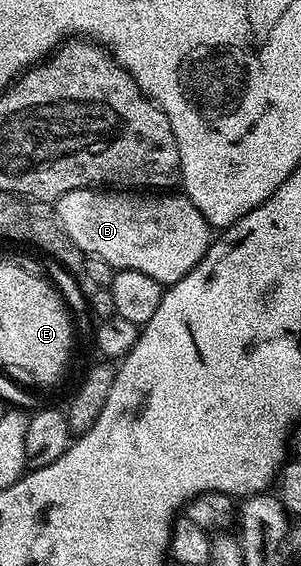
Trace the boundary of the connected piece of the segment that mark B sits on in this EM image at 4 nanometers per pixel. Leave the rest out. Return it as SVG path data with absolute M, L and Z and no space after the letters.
M90 187L67 191L55 203L57 222L67 231L67 235L87 255L99 255L99 259L107 259L114 271L130 269L143 271L143 275L151 275L162 287L174 285L187 271L203 259L209 250L211 227L207 223L204 212L197 202L181 191L110 191L105 187Z

